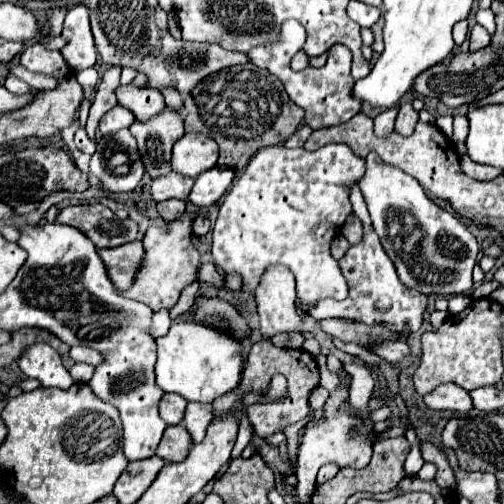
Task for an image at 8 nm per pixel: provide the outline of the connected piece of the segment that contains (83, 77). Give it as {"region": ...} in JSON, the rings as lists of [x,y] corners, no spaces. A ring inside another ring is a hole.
{"region":[[[94,67],[84,69],[84,71],[80,71],[80,73],[76,75],[76,79],[78,79],[78,83],[80,83],[82,87],[96,87],[96,83],[98,83],[98,71],[96,71]]]}

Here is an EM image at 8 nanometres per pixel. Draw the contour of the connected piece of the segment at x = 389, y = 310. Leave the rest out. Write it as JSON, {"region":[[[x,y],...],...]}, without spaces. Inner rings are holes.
{"region":[[[358,185],[350,187],[350,203],[354,213],[360,217],[362,225],[364,225],[364,235],[362,241],[356,245],[350,245],[350,249],[344,253],[344,257],[338,261],[340,263],[340,271],[348,281],[350,293],[344,301],[336,301],[336,299],[320,299],[314,305],[302,307],[300,299],[296,299],[296,309],[304,309],[308,311],[310,317],[314,319],[328,319],[328,317],[342,317],[342,319],[352,319],[352,321],[360,321],[368,327],[372,325],[386,325],[390,331],[398,333],[398,335],[408,335],[412,331],[418,331],[422,325],[422,315],[426,311],[426,295],[420,295],[420,291],[416,289],[408,289],[400,283],[398,275],[396,275],[396,267],[392,267],[392,261],[388,259],[388,255],[384,255],[384,247],[380,245],[380,239],[376,235],[376,231],[372,231],[372,221],[364,203],[364,197],[358,189]]]}

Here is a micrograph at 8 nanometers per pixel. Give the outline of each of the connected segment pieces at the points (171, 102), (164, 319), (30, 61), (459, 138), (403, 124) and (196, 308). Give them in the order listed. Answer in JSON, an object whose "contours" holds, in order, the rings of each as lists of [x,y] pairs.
{"contours":[[[[164,87],[162,89],[162,95],[164,95],[164,101],[166,101],[168,107],[182,109],[182,97],[180,97],[180,93],[174,87]]],[[[160,309],[160,311],[156,311],[156,313],[152,315],[150,335],[152,335],[154,339],[158,339],[158,337],[162,337],[162,335],[168,333],[170,325],[172,325],[172,319],[168,317],[168,309]]],[[[42,43],[26,47],[20,55],[20,65],[24,65],[28,71],[46,73],[46,75],[52,75],[56,79],[70,75],[68,65],[64,63],[60,51],[48,51]]],[[[454,115],[454,141],[464,143],[468,135],[468,119],[464,115]]],[[[402,103],[394,129],[396,129],[400,135],[410,135],[410,133],[414,131],[414,125],[416,125],[416,123],[418,123],[418,111],[414,111],[412,103]]],[[[196,295],[190,313],[196,323],[214,327],[214,329],[234,337],[236,341],[244,341],[252,335],[248,321],[238,313],[238,309],[220,297]]]]}

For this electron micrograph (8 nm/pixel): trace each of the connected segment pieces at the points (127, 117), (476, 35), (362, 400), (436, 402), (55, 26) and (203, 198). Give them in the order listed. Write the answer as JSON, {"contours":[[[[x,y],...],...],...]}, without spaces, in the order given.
{"contours":[[[[116,105],[100,119],[100,131],[102,133],[112,133],[112,131],[118,131],[120,127],[130,127],[132,123],[134,123],[132,111],[122,107],[122,105]]],[[[474,25],[470,31],[470,51],[484,49],[490,43],[490,33],[482,25]]],[[[342,362],[344,370],[352,377],[349,399],[352,406],[364,410],[375,387],[370,371],[354,362]]],[[[438,385],[432,393],[424,395],[424,403],[430,409],[450,409],[458,413],[468,413],[472,409],[468,391],[456,385]]],[[[52,9],[52,13],[50,13],[50,35],[60,35],[62,33],[62,23],[64,23],[64,15],[66,15],[66,11],[64,9]]],[[[212,167],[212,169],[208,169],[196,177],[188,199],[196,207],[210,207],[226,193],[232,179],[234,179],[234,173],[230,169]]]]}

